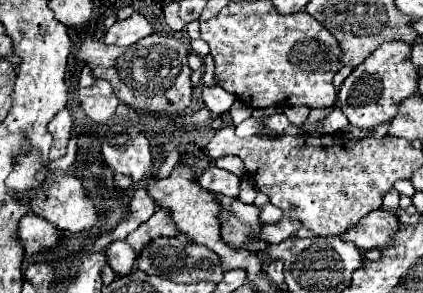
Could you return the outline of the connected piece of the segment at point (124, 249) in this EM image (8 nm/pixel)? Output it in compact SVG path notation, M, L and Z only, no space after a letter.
M112 241L106 247L106 259L116 275L128 275L134 267L136 253L126 241Z

